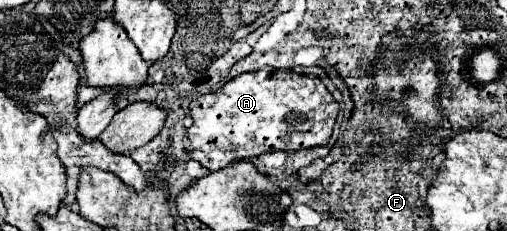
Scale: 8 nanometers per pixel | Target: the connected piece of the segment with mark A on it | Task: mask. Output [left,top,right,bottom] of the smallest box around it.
[188,68,338,172]

